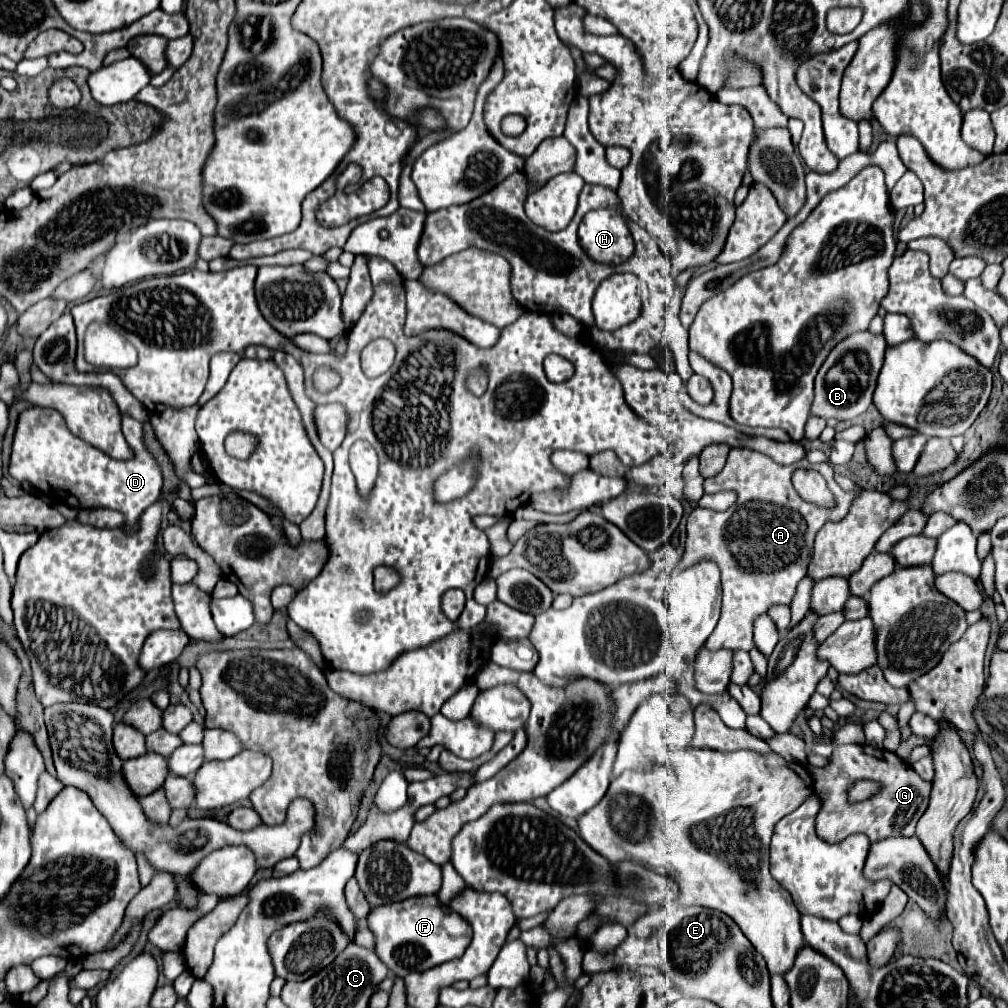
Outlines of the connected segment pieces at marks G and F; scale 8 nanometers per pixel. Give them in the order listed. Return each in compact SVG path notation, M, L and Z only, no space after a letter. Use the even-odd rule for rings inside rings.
M840 744L834 748L830 762L824 768L808 766L808 772L814 778L814 792L822 800L822 808L816 818L816 834L828 844L836 844L836 842L840 842L840 838L846 838L846 836L858 834L858 832L866 834L870 838L870 842L878 842L878 840L884 840L890 836L914 836L916 822L926 812L930 790L932 790L932 784L922 780L914 772L914 768L910 764L906 764L900 756L896 756L894 752L890 752L886 748L874 748L874 746L866 746L866 744ZM858 780L874 780L880 784L880 790L874 794L874 798L862 800L862 802L850 802L848 786L852 786L852 782L858 782Z
M416 896L388 906L372 908L368 914L370 930L376 934L378 958L396 974L406 976L412 970L428 970L444 960L454 960L464 952L472 938L472 928L454 910L446 910L436 896Z

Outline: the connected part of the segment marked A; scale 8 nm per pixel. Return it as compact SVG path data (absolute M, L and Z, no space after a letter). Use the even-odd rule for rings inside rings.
M732 448L726 460L726 466L720 474L704 480L706 492L720 490L736 490L738 500L726 512L700 510L694 508L688 516L688 536L686 550L676 570L694 566L702 558L714 558L722 572L722 616L718 626L704 642L708 650L750 650L754 648L752 640L752 622L756 616L764 614L772 604L790 604L798 582L806 576L806 568L812 558L812 546L816 532L828 520L842 520L852 502L860 496L862 486L856 484L854 490L842 490L832 478L830 464L810 464L806 458L782 466L772 462L772 458L748 450L748 448ZM796 468L812 468L818 470L830 490L836 494L838 506L828 512L818 508L816 504L804 502L792 486L792 472Z

